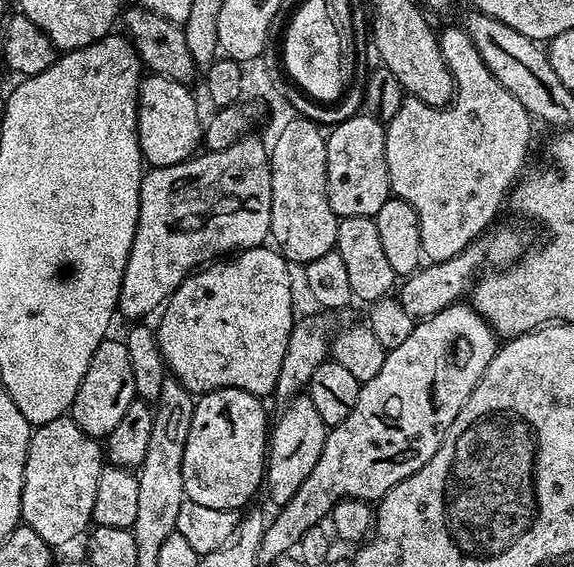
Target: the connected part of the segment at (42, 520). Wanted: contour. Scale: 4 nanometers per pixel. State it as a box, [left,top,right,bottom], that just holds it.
[21,415,103,544]

